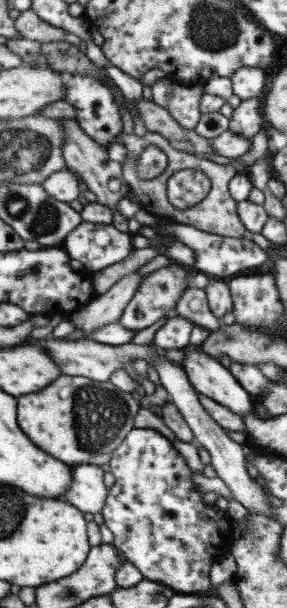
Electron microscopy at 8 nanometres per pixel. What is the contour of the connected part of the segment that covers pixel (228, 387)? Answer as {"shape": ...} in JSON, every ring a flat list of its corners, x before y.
{"shape":[[186,351,181,369,192,389,230,409,242,418,251,414,251,395,240,387,228,369,200,351]]}

